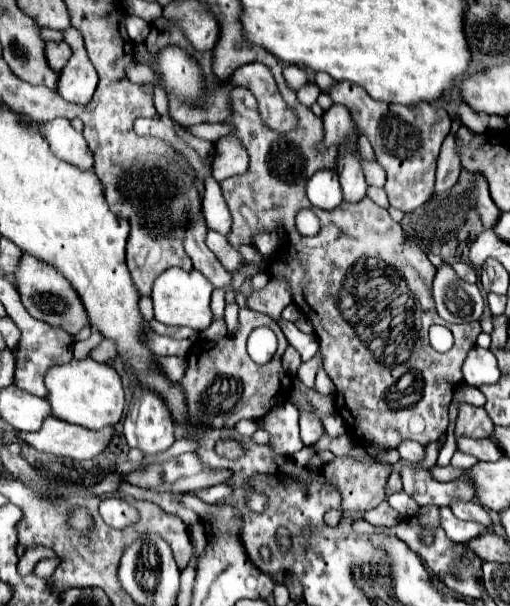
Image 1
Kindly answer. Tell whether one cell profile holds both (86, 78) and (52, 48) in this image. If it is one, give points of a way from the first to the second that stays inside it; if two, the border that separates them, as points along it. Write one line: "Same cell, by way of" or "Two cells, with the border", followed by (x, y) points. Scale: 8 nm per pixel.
Two cells, with the border (60, 72), (69, 63), (70, 57), (72, 56), (71, 46), (69, 46), (69, 44), (67, 44), (64, 41)

